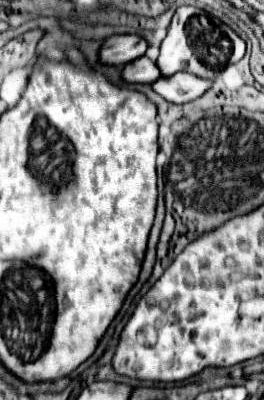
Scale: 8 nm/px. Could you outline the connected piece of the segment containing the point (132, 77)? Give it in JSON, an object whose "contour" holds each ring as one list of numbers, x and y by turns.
{"contour":[[142,56,138,60,132,60,132,64,122,66,120,76,128,84,152,84,160,78,160,70,148,56]]}

